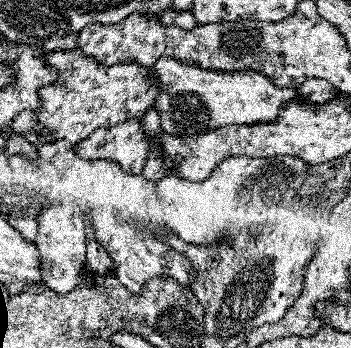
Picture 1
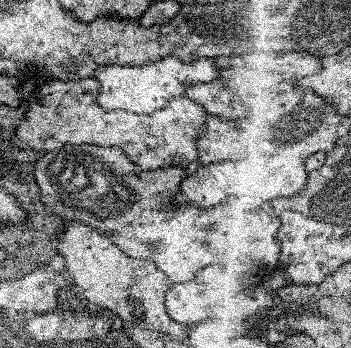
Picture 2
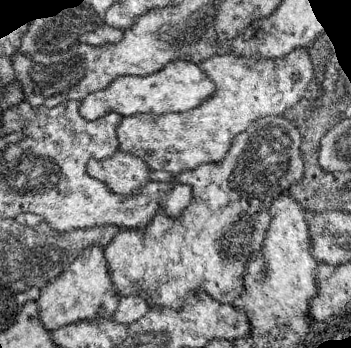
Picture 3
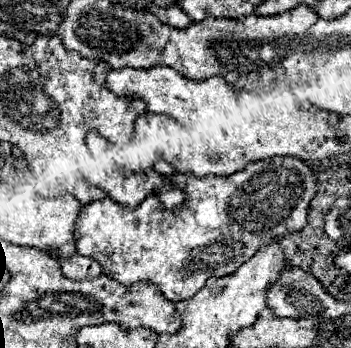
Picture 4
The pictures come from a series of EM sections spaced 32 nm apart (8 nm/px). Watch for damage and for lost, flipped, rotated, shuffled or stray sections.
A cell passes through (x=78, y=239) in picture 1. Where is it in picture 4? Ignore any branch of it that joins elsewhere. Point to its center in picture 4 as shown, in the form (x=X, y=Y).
(x=48, y=225)

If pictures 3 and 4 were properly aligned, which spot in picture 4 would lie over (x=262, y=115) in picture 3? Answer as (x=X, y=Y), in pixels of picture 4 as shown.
(x=287, y=154)

